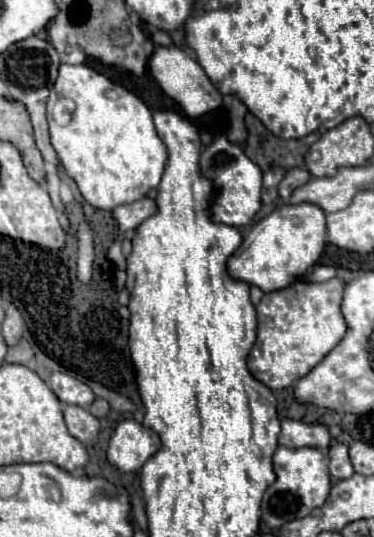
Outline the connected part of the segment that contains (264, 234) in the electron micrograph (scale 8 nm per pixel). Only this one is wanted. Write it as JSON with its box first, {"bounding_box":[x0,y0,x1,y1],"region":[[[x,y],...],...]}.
{"bounding_box":[227,203,327,293],"region":[[[313,203],[281,205],[267,217],[257,221],[245,235],[241,247],[229,257],[227,269],[233,279],[257,285],[263,293],[271,293],[289,285],[295,277],[303,275],[311,265],[317,263],[325,249],[327,225],[325,211]]]}

